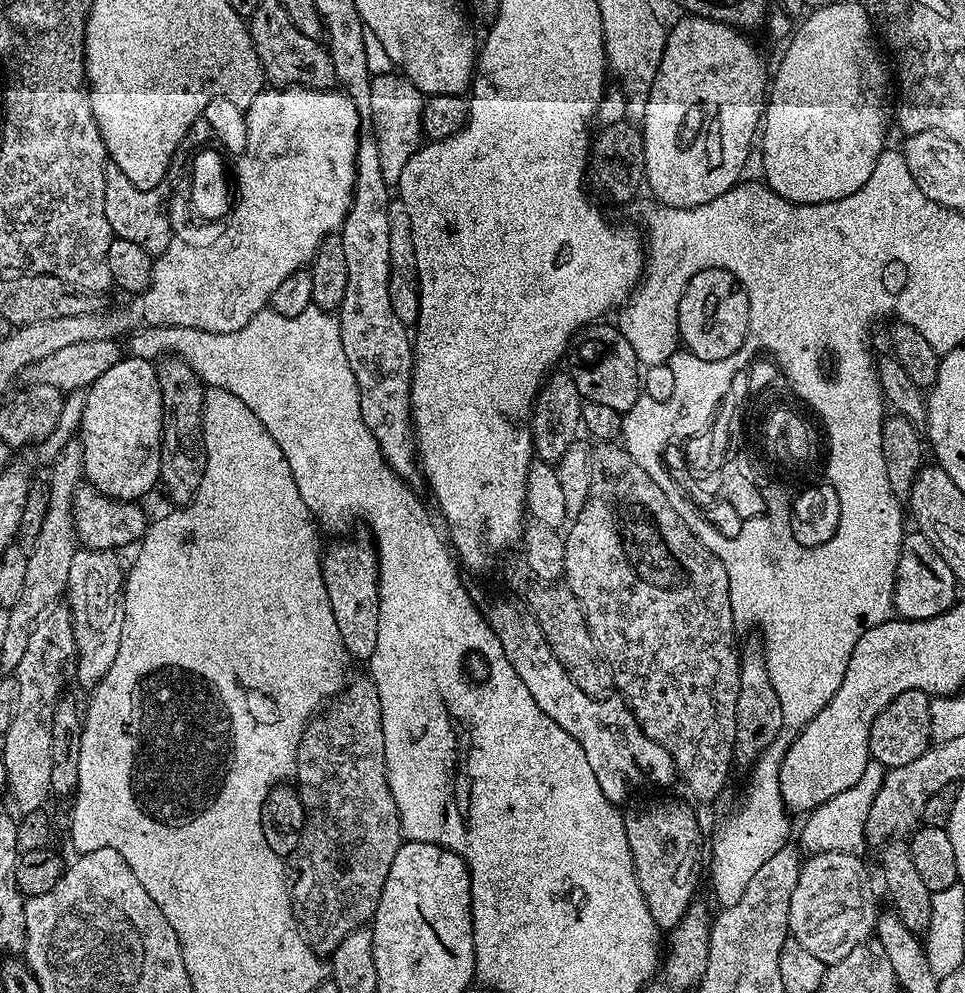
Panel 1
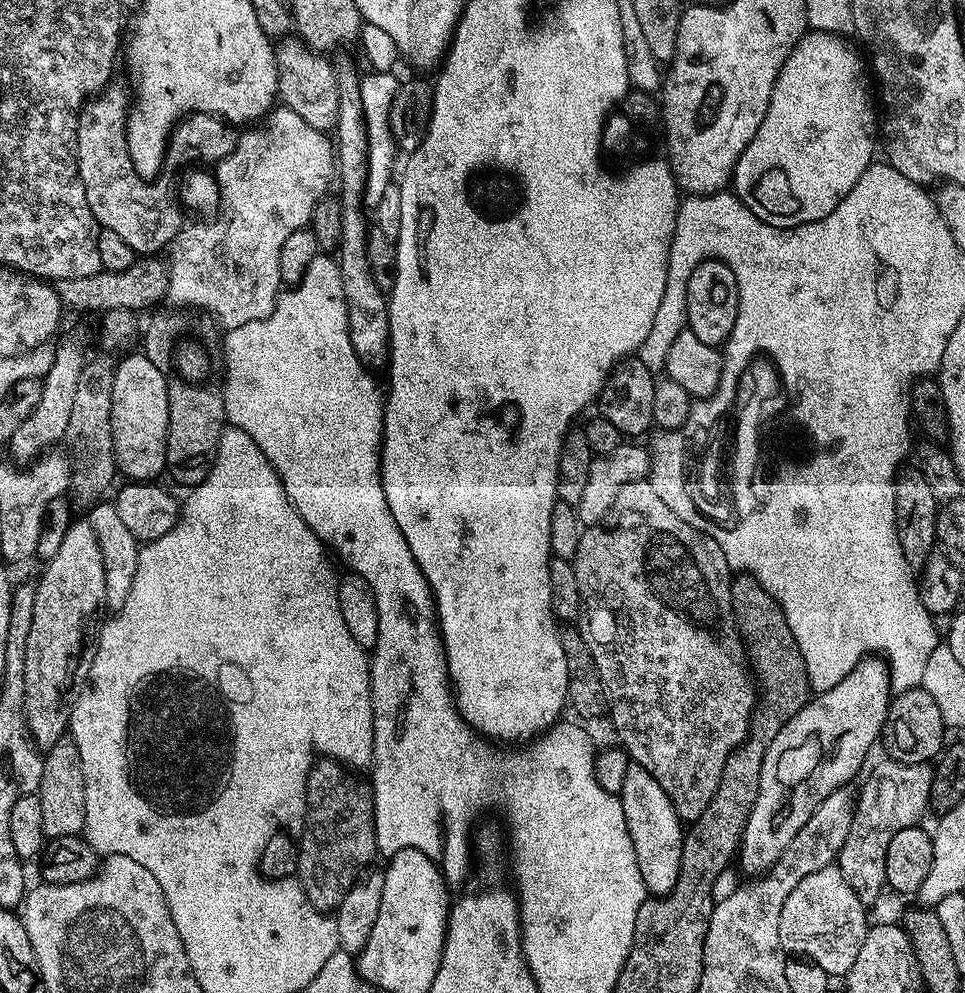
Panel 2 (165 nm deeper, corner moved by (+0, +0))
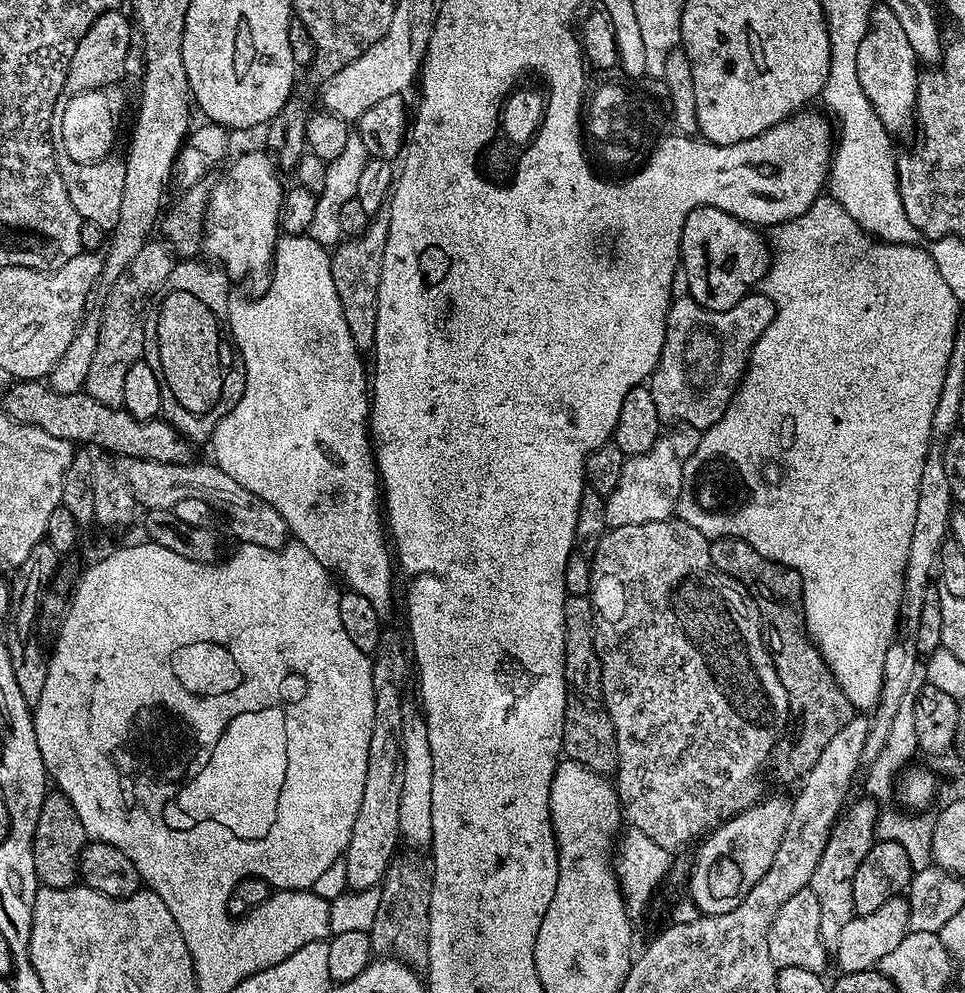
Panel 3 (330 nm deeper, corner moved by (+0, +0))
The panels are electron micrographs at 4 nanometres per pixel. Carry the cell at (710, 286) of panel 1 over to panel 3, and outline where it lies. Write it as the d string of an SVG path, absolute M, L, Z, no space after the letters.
M720 206L700 207L693 207L682 226L680 258L686 292L706 310L725 312L749 295L748 283L751 282L752 275L756 271L759 273L762 268L760 248L756 245L755 234L752 233L755 231L743 220L731 216Z

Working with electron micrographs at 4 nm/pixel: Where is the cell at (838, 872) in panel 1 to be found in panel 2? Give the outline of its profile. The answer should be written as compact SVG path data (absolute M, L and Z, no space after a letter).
M835 863L828 864L822 870L814 870L814 874L806 874L806 878L802 878L802 882L790 890L790 898L786 898L782 906L782 918L778 918L780 944L785 953L822 966L829 977L847 977L864 941L866 912L864 914L863 911L865 909L860 899L846 882L839 867Z

